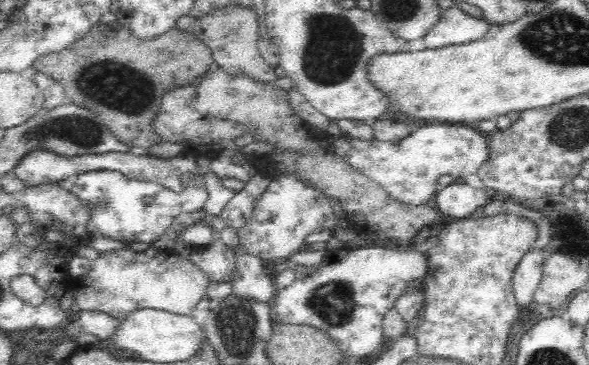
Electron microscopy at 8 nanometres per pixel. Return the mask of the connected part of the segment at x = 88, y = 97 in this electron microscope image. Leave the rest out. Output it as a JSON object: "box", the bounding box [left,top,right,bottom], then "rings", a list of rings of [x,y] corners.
{"box":[33,20,212,157],"rings":[[[102,20],[92,25],[87,33],[78,37],[67,49],[40,57],[33,64],[33,68],[61,84],[68,101],[102,118],[107,127],[114,131],[115,139],[126,145],[129,152],[149,157],[149,151],[155,145],[162,143],[153,121],[159,115],[163,95],[171,93],[175,88],[192,85],[195,79],[204,76],[212,63],[211,51],[192,33],[179,30],[177,27],[152,41],[139,41],[130,34],[125,25],[119,25],[119,22],[111,23],[111,25],[103,25],[103,23],[105,21]]]}

